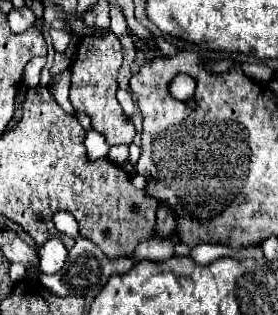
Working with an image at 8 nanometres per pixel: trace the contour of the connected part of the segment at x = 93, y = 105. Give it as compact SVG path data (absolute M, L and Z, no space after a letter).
M107 32L101 38L85 36L80 40L78 46L77 56L73 60L73 66L71 66L69 100L71 100L73 108L85 112L93 122L93 130L101 132L111 146L113 144L127 144L129 146L133 136L135 136L135 126L125 118L116 98L117 78L123 62L118 37L113 32Z

